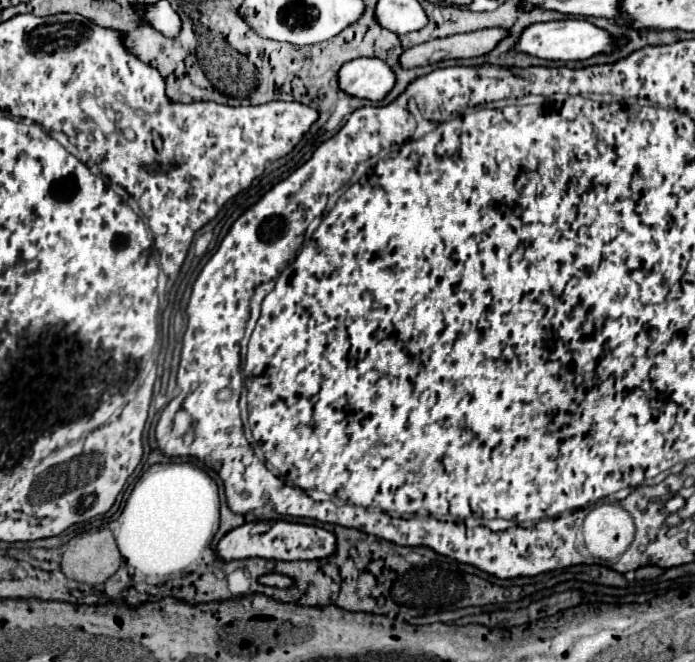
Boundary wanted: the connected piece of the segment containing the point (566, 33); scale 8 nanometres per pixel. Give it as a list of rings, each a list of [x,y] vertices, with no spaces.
[[[562,19],[562,21],[548,21],[548,23],[536,23],[522,31],[516,49],[522,53],[530,53],[540,59],[554,59],[554,61],[584,61],[600,53],[612,55],[616,49],[622,49],[630,39],[626,35],[614,37],[606,29],[600,29],[584,19]]]

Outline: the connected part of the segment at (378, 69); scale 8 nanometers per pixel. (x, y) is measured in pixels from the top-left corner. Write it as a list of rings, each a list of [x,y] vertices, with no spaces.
[[[352,59],[338,73],[340,87],[354,97],[382,101],[396,85],[396,75],[382,59]]]

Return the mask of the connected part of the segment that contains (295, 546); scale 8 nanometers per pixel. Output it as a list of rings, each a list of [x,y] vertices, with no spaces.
[[[272,521],[264,533],[252,533],[252,527],[254,523],[246,523],[242,527],[232,529],[217,545],[220,559],[230,561],[260,557],[276,561],[298,561],[298,559],[324,559],[336,551],[336,537],[322,527],[288,521]]]

